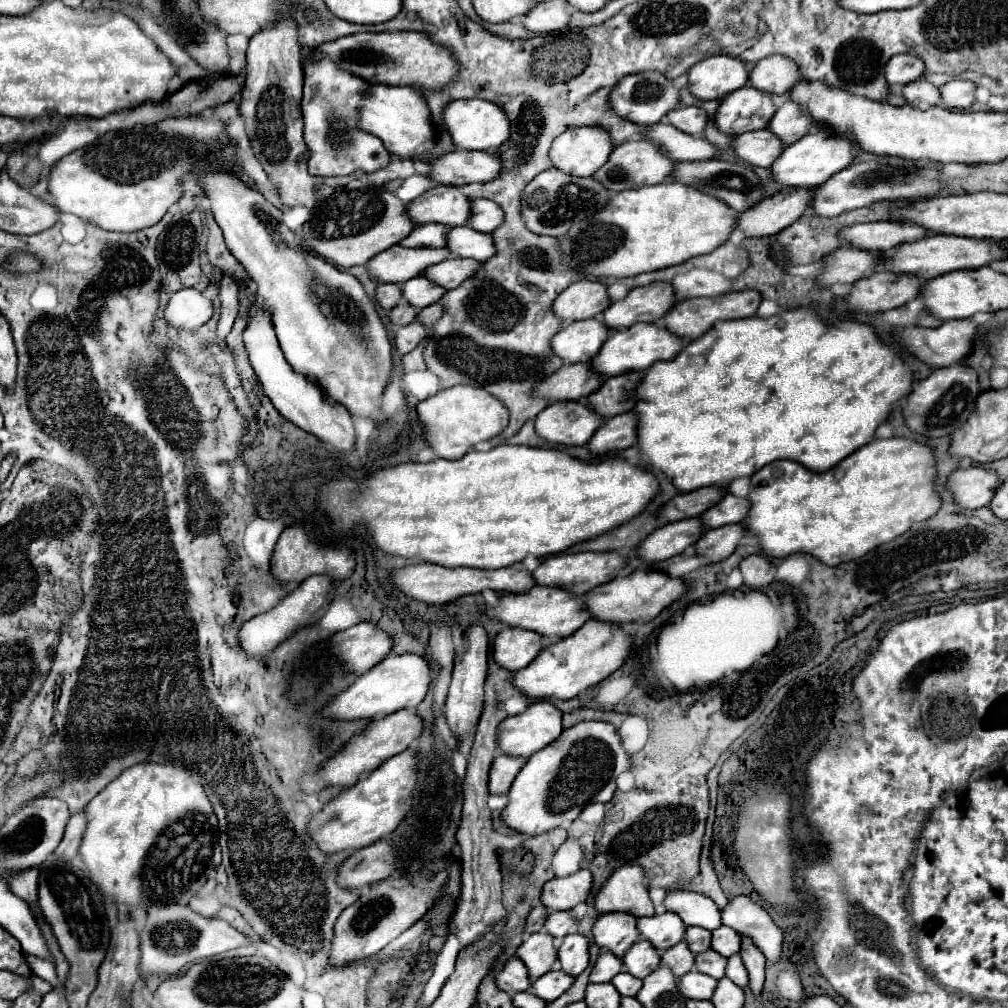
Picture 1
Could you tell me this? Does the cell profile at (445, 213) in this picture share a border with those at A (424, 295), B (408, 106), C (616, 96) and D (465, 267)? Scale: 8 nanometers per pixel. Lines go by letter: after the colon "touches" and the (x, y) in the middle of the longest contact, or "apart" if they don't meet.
A: apart
B: apart
C: apart
D: apart

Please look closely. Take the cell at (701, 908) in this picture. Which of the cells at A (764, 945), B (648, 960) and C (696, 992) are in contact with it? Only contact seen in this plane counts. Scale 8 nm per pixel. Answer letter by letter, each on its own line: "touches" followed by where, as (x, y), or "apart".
A: touches (720, 917)
B: apart
C: apart

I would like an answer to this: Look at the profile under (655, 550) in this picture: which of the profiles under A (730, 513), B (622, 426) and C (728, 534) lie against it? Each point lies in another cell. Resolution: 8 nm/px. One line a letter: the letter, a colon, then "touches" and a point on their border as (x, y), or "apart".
A: touches (701, 524)
B: apart
C: touches (696, 541)

